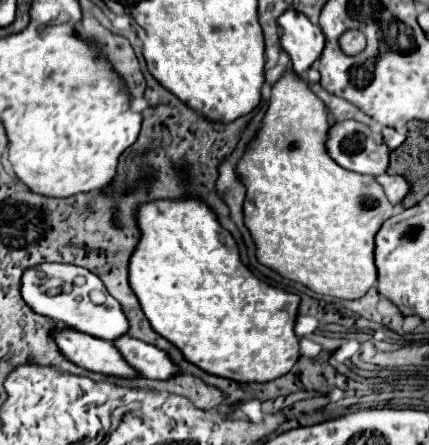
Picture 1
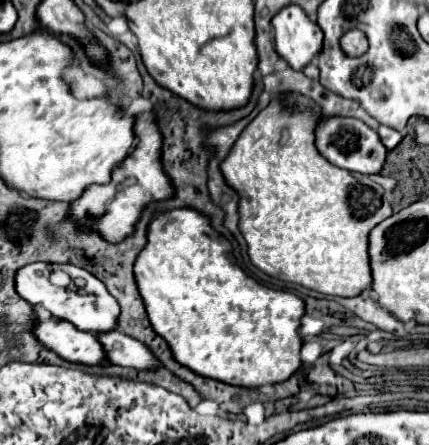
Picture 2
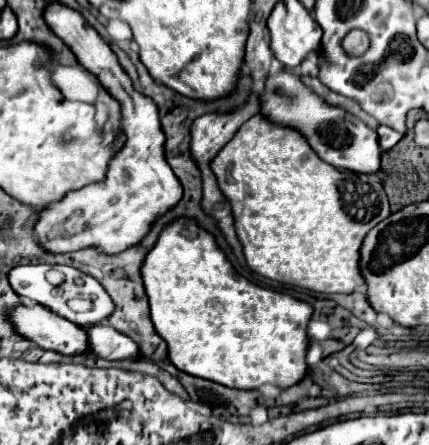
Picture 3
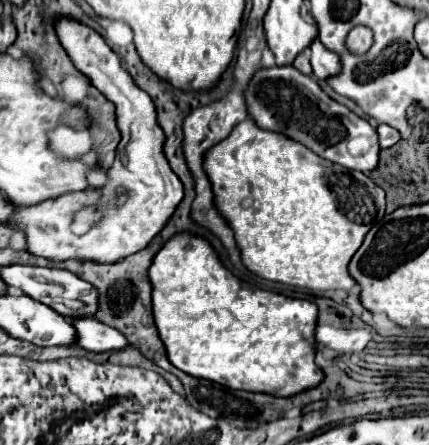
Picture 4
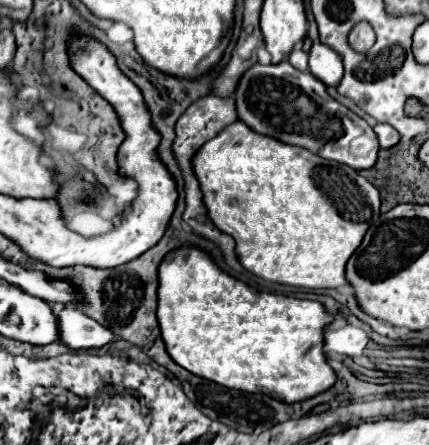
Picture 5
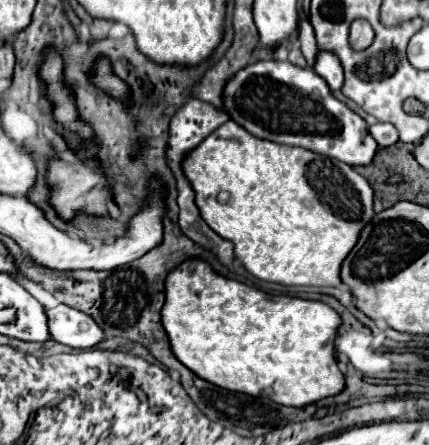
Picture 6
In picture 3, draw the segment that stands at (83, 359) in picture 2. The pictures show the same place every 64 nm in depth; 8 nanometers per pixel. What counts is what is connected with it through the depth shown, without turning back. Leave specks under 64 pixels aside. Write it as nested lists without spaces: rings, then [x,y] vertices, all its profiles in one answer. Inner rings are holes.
[[[22,304],[10,312],[10,320],[24,338],[44,350],[54,350],[62,356],[90,354],[86,330],[42,306]]]

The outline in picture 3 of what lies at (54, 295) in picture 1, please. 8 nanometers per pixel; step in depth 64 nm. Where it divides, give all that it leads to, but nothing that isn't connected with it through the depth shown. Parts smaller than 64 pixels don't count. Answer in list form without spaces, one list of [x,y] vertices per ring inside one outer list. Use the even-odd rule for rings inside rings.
[[[50,264],[16,266],[10,272],[10,278],[8,280],[10,280],[10,286],[14,288],[14,292],[18,296],[24,296],[24,298],[28,298],[32,302],[42,304],[44,308],[56,312],[58,316],[62,316],[62,318],[78,324],[80,328],[88,328],[88,326],[94,326],[94,324],[102,324],[114,312],[114,302],[108,296],[108,292],[104,290],[104,286],[96,278],[92,278],[92,276],[80,272],[78,268],[72,268],[72,266],[50,266]],[[48,270],[60,270],[66,276],[66,280],[62,284],[58,284],[58,286],[50,284],[46,280],[46,272]]]

